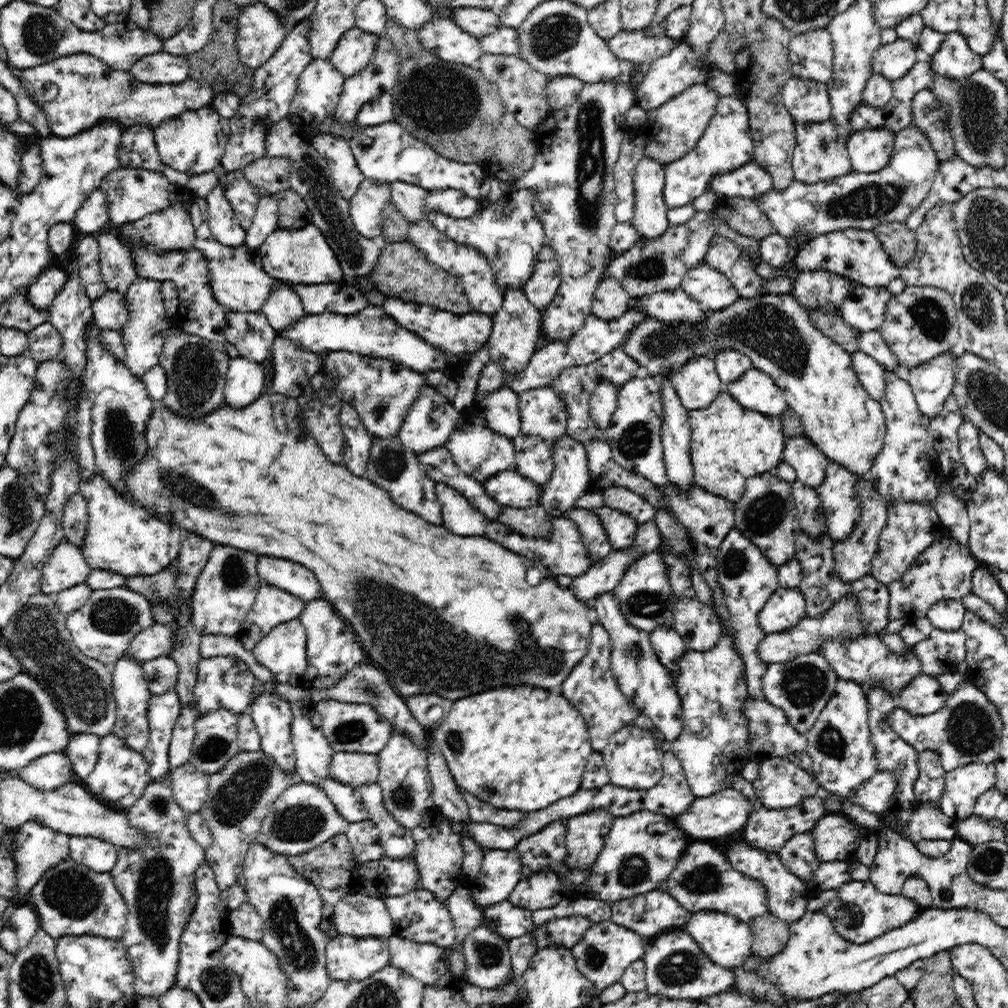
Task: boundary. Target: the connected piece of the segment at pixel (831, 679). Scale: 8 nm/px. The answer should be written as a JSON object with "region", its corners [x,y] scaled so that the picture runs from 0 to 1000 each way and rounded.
{"region":[[[813,647],[797,649],[777,658],[763,659],[756,671],[756,687],[764,698],[776,703],[792,727],[799,728],[810,716],[832,676],[829,666]]]}

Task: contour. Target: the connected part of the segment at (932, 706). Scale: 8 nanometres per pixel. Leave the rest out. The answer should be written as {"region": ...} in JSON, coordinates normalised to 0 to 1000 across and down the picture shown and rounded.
{"region":[[[913,669],[895,684],[889,699],[907,710],[919,710],[938,698],[939,688],[930,672]]]}

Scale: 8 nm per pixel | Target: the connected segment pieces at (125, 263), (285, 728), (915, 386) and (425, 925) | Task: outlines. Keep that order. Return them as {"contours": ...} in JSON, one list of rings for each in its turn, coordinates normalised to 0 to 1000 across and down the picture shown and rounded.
{"contours":[[[[100,230],[95,235],[98,242],[98,263],[106,286],[124,292],[129,281],[136,275],[129,244],[110,231]]],[[[262,686],[249,695],[245,706],[249,708],[257,726],[258,743],[272,753],[278,763],[294,767],[289,735],[291,706],[288,695],[279,692],[274,686]]],[[[952,345],[935,350],[898,371],[913,409],[923,417],[935,409],[938,397],[945,390],[948,374],[945,350],[949,347]]],[[[417,879],[411,884],[404,885],[397,889],[381,890],[380,895],[385,901],[385,906],[390,914],[390,925],[415,936],[433,937],[443,942],[450,940],[452,937],[452,926],[443,897],[433,893],[433,889]]]]}

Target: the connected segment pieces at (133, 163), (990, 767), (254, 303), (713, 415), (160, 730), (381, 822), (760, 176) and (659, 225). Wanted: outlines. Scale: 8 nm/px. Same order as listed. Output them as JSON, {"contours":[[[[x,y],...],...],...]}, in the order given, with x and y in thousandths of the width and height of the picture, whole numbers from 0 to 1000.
{"contours":[[[[133,124],[122,128],[118,157],[122,167],[161,172],[169,181],[181,187],[188,180],[188,174],[184,171],[173,169],[161,160],[154,144],[152,127],[145,124]]],[[[962,757],[938,768],[938,783],[932,794],[932,802],[947,815],[965,807],[969,792],[987,780],[987,758]]],[[[194,195],[188,204],[188,211],[194,233],[191,244],[204,257],[208,273],[208,287],[210,287],[212,297],[228,309],[258,309],[262,304],[262,300],[264,300],[264,296],[272,288],[274,277],[261,267],[257,253],[250,245],[244,242],[231,245],[222,244],[210,234],[209,226],[205,222],[205,206],[203,195]]],[[[717,387],[700,406],[684,407],[688,480],[726,499],[738,491],[740,477],[768,465],[776,458],[780,435],[775,415],[740,407]]],[[[174,683],[149,691],[146,698],[148,735],[140,746],[147,757],[149,775],[160,775],[169,769],[171,762],[167,756],[167,739],[180,704],[179,691]]],[[[374,776],[369,779],[359,779],[356,780],[356,784],[361,792],[360,797],[366,813],[375,820],[380,848],[389,852],[410,850],[413,837],[409,826],[397,819],[383,804],[377,779]]],[[[749,160],[742,161],[734,167],[729,167],[726,171],[718,172],[715,174],[708,174],[707,178],[701,183],[701,187],[704,188],[709,188],[711,196],[728,196],[734,195],[736,197],[748,197],[754,194],[756,191],[762,190],[766,188],[767,179],[766,174],[758,168],[758,166],[753,165]]],[[[639,155],[629,174],[630,204],[625,220],[637,238],[655,234],[664,224],[658,197],[660,165]]]]}

